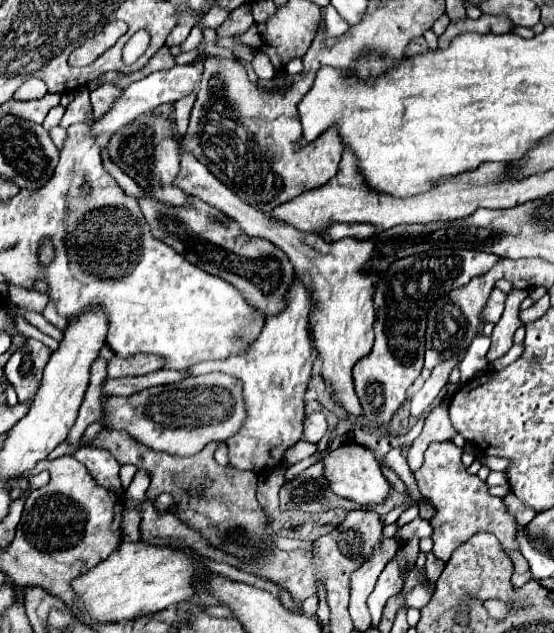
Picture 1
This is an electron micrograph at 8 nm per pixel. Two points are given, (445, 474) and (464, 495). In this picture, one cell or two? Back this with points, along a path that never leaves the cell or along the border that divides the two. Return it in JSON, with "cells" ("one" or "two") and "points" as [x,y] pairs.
{"cells":"one","points":[[462,495]]}

